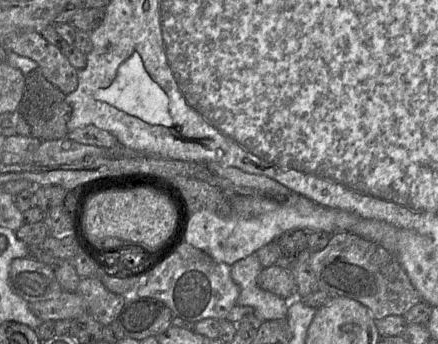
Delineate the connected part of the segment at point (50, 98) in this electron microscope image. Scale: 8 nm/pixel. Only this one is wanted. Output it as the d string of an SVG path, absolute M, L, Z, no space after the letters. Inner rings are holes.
M39 69L25 75L24 92L17 112L29 124L31 136L36 139L58 140L68 135L68 122L72 116L72 108L67 101L67 96L50 83Z

